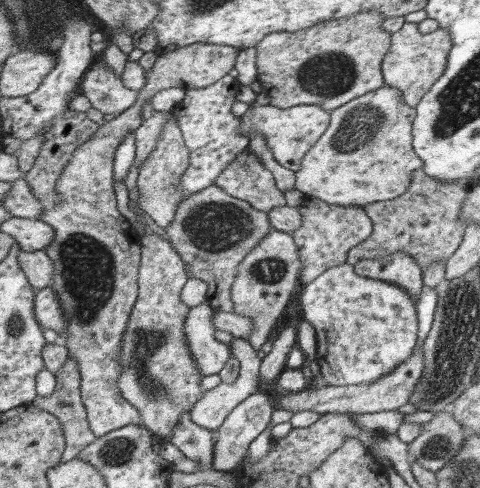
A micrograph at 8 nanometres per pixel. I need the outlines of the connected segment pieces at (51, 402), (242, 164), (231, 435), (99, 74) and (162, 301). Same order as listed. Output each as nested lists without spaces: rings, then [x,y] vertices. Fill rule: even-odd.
[[[73,358],[66,359],[64,364],[61,366],[61,369],[55,373],[55,377],[57,381],[52,394],[49,394],[48,396],[36,395],[32,404],[40,410],[53,414],[56,419],[58,419],[58,423],[62,425],[66,444],[61,458],[61,463],[66,463],[67,461],[76,458],[76,456],[78,456],[78,454],[80,454],[88,444],[94,442],[97,437],[90,429],[87,412],[81,397],[81,376],[77,360],[74,360]]]
[[[249,149],[242,151],[222,171],[215,185],[262,212],[287,204],[285,193],[276,186],[273,174]]]
[[[258,392],[244,399],[226,417],[226,421],[216,431],[218,441],[214,445],[214,466],[217,471],[234,471],[248,458],[248,448],[270,424],[272,412],[274,411],[271,393]]]
[[[94,64],[85,71],[80,93],[91,102],[92,108],[119,115],[136,102],[139,92],[124,87],[122,78],[110,67]]]
[[[149,231],[139,241],[139,291],[119,352],[121,375],[117,383],[121,395],[139,410],[142,425],[169,441],[174,425],[180,424],[181,416],[189,414],[206,392],[200,388],[204,376],[195,366],[185,337],[184,323],[190,310],[181,299],[181,290],[188,279],[185,263],[160,234]]]

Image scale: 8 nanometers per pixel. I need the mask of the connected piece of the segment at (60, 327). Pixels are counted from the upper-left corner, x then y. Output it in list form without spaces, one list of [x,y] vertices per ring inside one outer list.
[[[51,286],[36,291],[33,296],[35,319],[43,329],[52,328],[59,336],[65,329],[66,318],[63,317],[62,304],[59,303],[56,293]]]

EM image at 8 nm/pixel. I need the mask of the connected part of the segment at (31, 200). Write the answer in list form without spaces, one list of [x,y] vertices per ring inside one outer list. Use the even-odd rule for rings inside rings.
[[[25,178],[11,182],[10,190],[2,199],[4,208],[14,218],[39,219],[48,205],[36,198]]]

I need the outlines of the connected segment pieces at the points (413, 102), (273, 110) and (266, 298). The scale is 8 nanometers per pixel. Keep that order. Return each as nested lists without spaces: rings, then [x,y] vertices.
[[[405,22],[398,32],[391,34],[391,45],[381,66],[384,84],[398,88],[406,104],[415,107],[442,77],[452,47],[451,32],[448,29],[439,26],[430,34],[420,34],[417,24]]]
[[[299,104],[290,108],[278,108],[272,105],[251,107],[239,118],[239,132],[250,139],[253,132],[259,132],[272,151],[275,161],[296,172],[302,164],[304,155],[319,141],[331,121],[331,111],[315,104]]]
[[[271,230],[237,266],[237,275],[231,284],[233,313],[247,316],[253,322],[249,343],[259,351],[270,338],[278,320],[285,316],[286,306],[299,282],[300,262],[297,244],[291,233]]]

